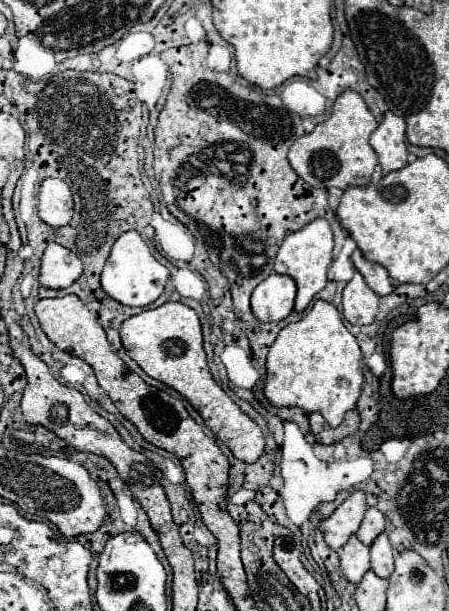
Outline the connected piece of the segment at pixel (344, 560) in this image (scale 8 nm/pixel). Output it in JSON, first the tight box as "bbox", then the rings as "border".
{"bbox":[338,535,370,585],"border":[[[352,535],[348,539],[348,543],[338,551],[340,555],[340,567],[342,567],[342,573],[344,577],[358,585],[362,575],[370,569],[370,559],[368,559],[368,547],[364,543],[358,541],[356,535]]]}

